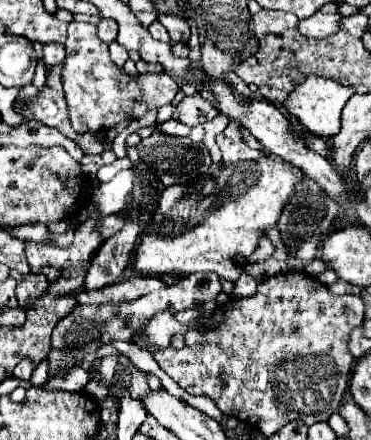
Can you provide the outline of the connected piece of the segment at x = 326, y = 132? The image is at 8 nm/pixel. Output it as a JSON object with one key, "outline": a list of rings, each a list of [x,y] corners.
{"outline":[[[309,76],[303,84],[299,84],[289,98],[283,102],[283,106],[287,108],[287,112],[291,112],[293,116],[299,118],[299,122],[313,134],[319,138],[331,138],[339,132],[341,128],[341,110],[345,106],[345,102],[353,96],[353,88],[351,86],[341,86],[335,80],[329,78],[321,78],[321,76]]]}

